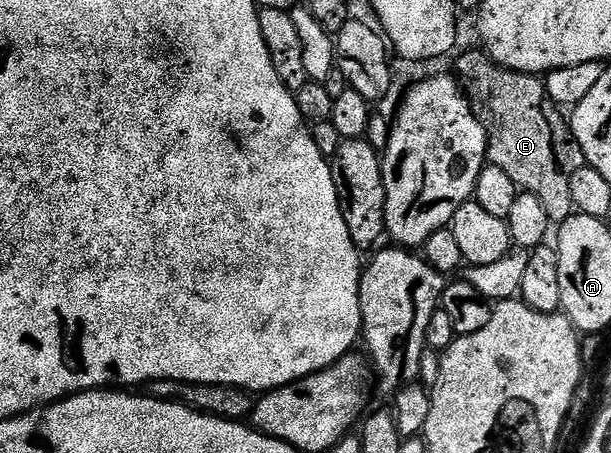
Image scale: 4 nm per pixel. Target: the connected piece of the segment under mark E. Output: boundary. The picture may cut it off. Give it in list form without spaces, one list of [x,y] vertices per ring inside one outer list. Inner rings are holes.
[[[478,48],[466,50],[459,56],[456,78],[470,102],[470,109],[486,127],[486,157],[489,165],[501,168],[515,182],[519,191],[536,196],[536,200],[540,200],[540,205],[544,207],[544,212],[548,212],[552,224],[560,224],[570,218],[575,213],[572,191],[568,188],[570,176],[565,175],[556,164],[552,131],[542,111],[542,107],[548,102],[543,79],[537,74],[521,74],[497,66],[489,54]]]

